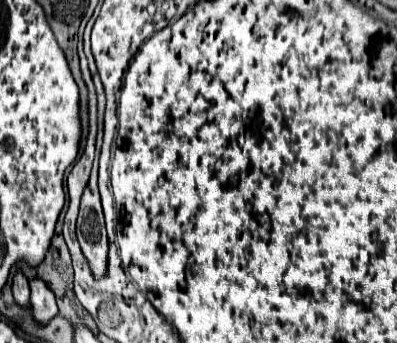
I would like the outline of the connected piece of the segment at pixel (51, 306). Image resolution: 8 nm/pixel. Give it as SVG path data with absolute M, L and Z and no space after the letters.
M31 280L31 314L33 320L43 326L49 324L57 316L57 302L53 292L43 286L41 280Z

